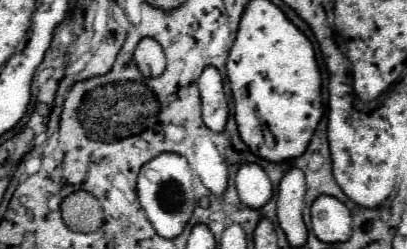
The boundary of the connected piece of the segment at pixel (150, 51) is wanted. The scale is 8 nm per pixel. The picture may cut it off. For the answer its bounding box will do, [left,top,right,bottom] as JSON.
[133,38,165,78]

